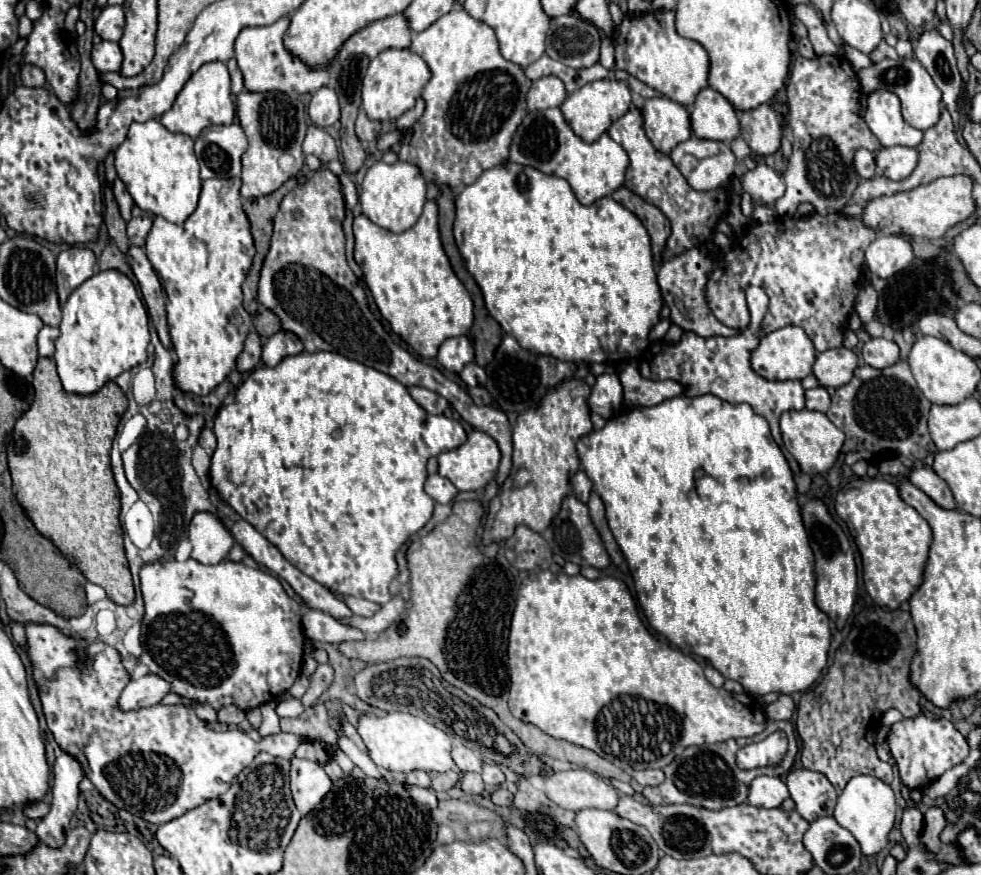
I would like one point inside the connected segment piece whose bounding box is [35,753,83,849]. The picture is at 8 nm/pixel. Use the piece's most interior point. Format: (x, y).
(67, 772)

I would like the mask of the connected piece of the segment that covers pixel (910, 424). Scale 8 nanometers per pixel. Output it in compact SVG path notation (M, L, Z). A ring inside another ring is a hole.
M897 361L887 369L873 369L869 365L857 367L855 377L837 389L833 395L833 403L827 411L829 421L845 433L845 445L841 453L851 451L869 451L873 455L891 457L901 453L903 457L925 461L935 449L927 449L931 443L927 431L927 415L929 415L931 401L923 397L917 389L917 383L911 375L907 361ZM913 397L913 399L911 399Z

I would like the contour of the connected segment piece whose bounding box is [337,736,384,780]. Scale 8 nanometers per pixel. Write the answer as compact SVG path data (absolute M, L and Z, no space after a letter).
M341 736L337 741L340 749L358 766L368 777L384 780L384 776L376 773L376 765L368 754L362 752L349 738Z

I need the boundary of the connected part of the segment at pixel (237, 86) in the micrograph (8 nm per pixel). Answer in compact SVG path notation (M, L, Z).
M235 59L227 61L227 67L229 67L229 75L231 75L231 93L239 95L245 89L245 85L243 85L243 75L241 75L241 71L237 67L237 61Z

